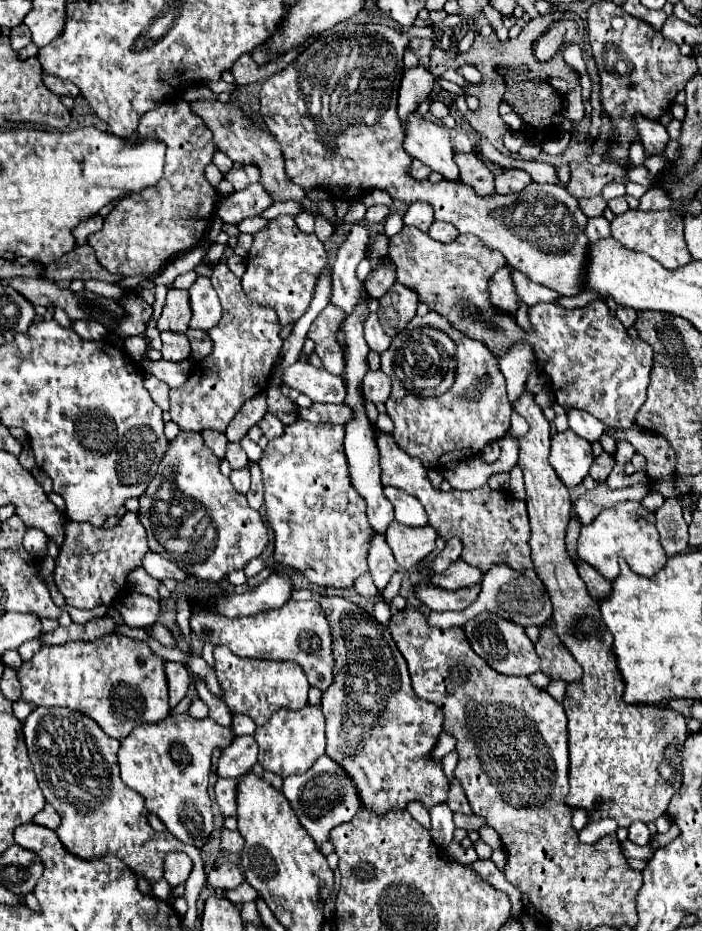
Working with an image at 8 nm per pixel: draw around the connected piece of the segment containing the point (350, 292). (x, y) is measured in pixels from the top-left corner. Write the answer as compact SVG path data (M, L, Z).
M360 223L352 225L352 231L344 245L338 249L338 259L332 267L332 293L330 305L352 315L354 309L366 299L364 283L356 277L356 265L364 257L368 243L368 229Z

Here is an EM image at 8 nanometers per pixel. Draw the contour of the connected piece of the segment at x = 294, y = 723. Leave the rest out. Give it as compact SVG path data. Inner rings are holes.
M306 705L302 711L276 711L266 725L256 727L254 737L260 745L258 763L264 767L264 771L272 771L282 779L290 775L304 775L326 749L324 717L322 711L314 709L312 705Z

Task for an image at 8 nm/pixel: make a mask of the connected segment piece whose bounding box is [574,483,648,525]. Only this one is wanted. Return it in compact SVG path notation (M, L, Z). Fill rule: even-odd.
M598 483L598 487L594 491L586 491L576 503L574 503L574 513L576 519L580 521L580 525L588 525L592 523L600 511L616 505L618 501L642 501L642 497L648 493L648 487L644 483L628 487L628 489L618 489L618 491L610 491L606 487L606 483Z

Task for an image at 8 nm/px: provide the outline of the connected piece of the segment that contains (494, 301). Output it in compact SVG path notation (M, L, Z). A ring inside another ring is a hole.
M502 267L492 275L490 285L488 285L488 293L490 293L490 305L494 309L498 309L500 313L514 315L518 311L518 303L514 297L514 285L510 281L508 267Z

